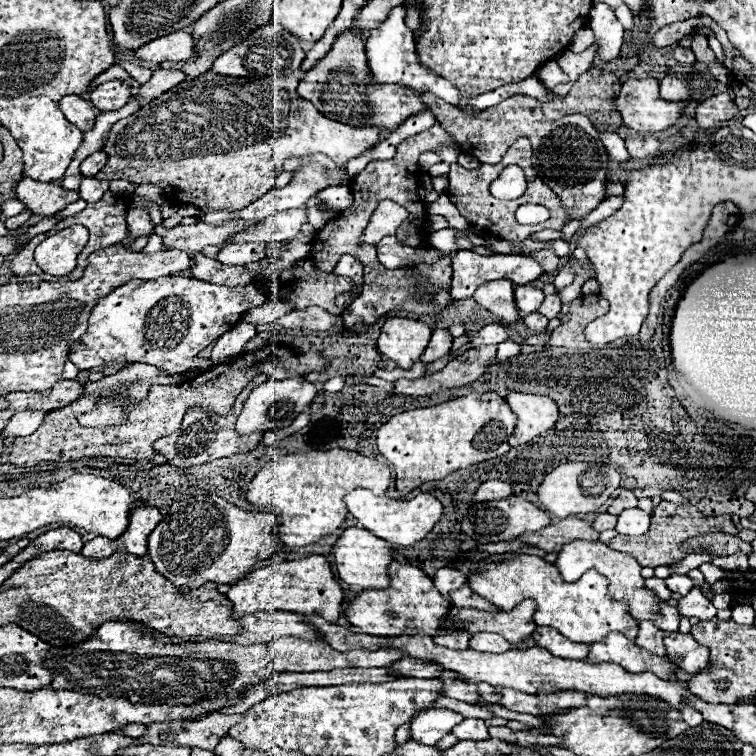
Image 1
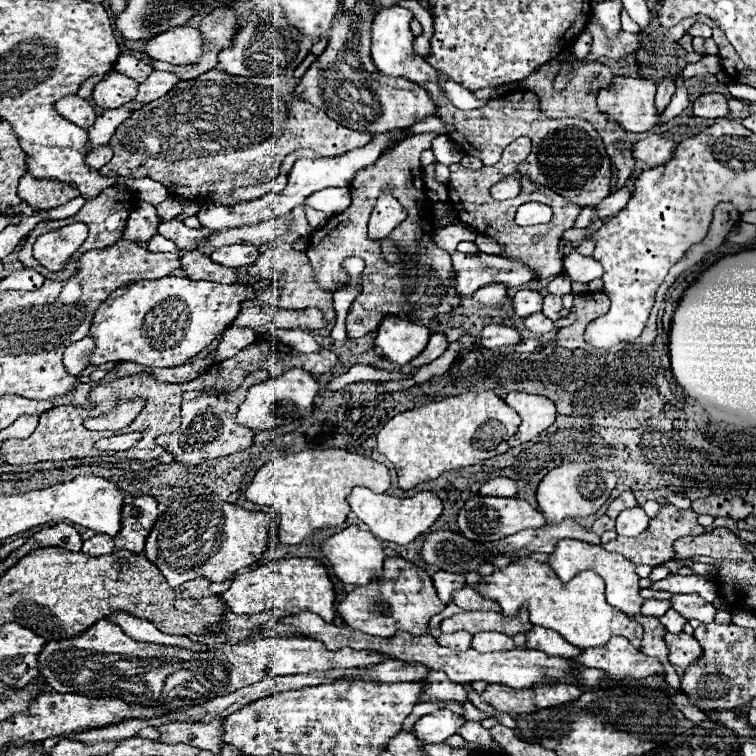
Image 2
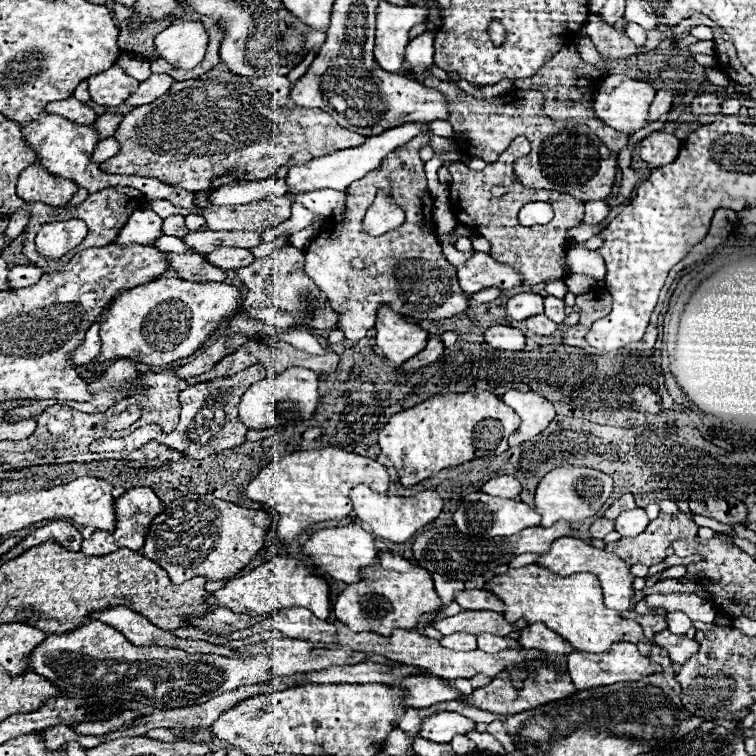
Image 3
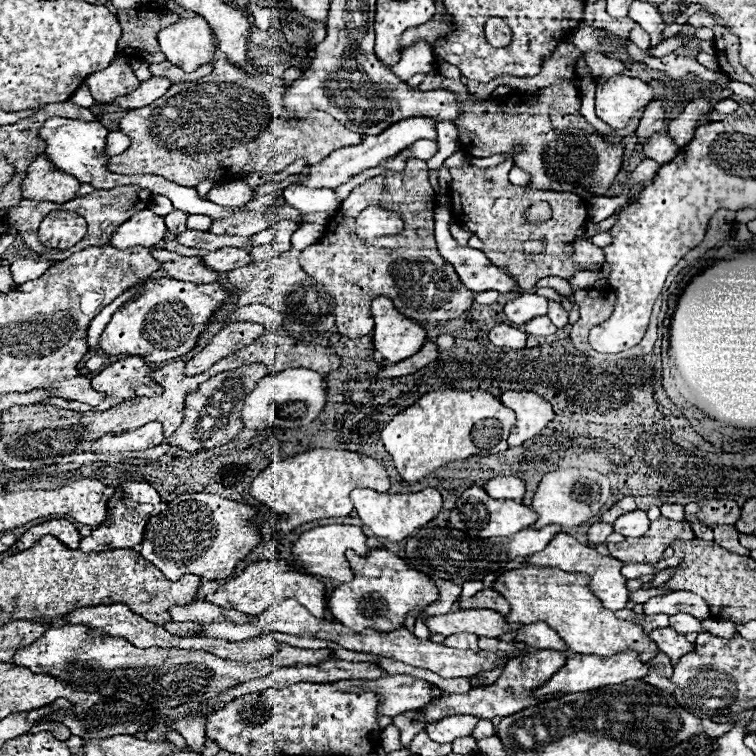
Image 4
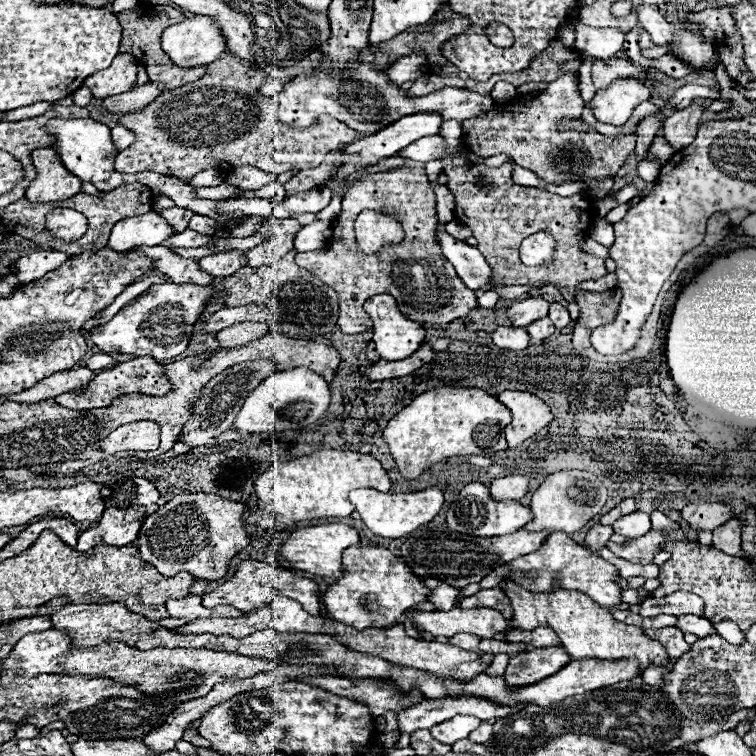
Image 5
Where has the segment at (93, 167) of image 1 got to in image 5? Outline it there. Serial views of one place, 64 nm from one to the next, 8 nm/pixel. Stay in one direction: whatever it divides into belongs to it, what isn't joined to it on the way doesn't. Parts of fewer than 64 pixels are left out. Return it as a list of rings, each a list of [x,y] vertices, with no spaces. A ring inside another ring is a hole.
[[[116,126],[116,128],[112,128],[112,142],[116,146],[116,152],[126,150],[134,142],[134,134],[130,130],[126,130],[124,126]]]

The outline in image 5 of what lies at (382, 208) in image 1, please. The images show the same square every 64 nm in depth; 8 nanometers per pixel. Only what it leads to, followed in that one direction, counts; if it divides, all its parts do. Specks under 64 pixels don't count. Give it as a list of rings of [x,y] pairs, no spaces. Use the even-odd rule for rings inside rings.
[[[374,210],[360,212],[356,218],[354,230],[356,230],[358,244],[366,254],[374,254],[378,248],[402,242],[404,238],[404,230],[398,220],[394,220],[388,214],[374,212]]]

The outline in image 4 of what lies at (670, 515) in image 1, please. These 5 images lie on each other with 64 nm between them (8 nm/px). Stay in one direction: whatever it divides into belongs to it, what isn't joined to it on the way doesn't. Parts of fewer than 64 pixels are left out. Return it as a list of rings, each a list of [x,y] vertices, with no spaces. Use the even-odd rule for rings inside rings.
[[[660,516],[656,522],[650,524],[650,530],[638,538],[624,538],[618,544],[608,544],[608,550],[614,558],[622,562],[642,562],[642,564],[656,564],[662,560],[664,550],[674,540],[692,540],[694,532],[690,522],[676,522],[670,518]]]

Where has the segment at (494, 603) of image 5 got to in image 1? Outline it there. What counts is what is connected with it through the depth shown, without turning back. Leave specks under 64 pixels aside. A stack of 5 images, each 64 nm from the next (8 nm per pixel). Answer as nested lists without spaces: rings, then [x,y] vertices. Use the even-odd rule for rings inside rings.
[[[462,586],[460,590],[450,592],[450,600],[454,606],[458,608],[480,608],[480,610],[500,610],[498,606],[494,606],[492,602],[488,602],[486,598],[480,598],[478,594],[474,594],[468,586]]]

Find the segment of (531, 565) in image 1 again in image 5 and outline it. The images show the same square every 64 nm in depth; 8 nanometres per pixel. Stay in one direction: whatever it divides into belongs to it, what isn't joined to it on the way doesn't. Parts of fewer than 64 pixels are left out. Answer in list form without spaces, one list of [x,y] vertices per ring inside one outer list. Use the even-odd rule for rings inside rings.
[[[504,578],[504,586],[500,586],[504,594],[510,598],[514,616],[510,620],[512,628],[522,628],[522,630],[532,630],[536,626],[550,626],[556,630],[562,648],[574,658],[600,658],[600,660],[620,660],[620,658],[630,658],[634,656],[642,670],[648,664],[666,664],[668,656],[666,650],[660,642],[650,640],[642,628],[638,626],[628,626],[624,622],[614,620],[614,616],[602,608],[600,604],[592,602],[586,594],[578,590],[566,590],[566,588],[554,588],[548,594],[542,592],[530,592],[524,586],[516,584],[512,578]]]

